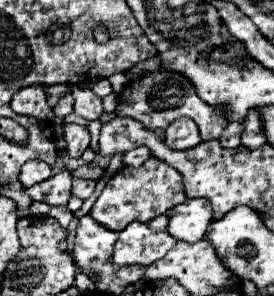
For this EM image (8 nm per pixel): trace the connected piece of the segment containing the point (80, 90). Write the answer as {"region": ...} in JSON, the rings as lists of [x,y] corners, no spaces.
{"region":[[[76,84],[72,85],[72,96],[74,96],[74,108],[73,112],[82,116],[88,121],[97,120],[100,118],[100,114],[104,112],[102,110],[102,98],[96,96],[88,84]]]}

